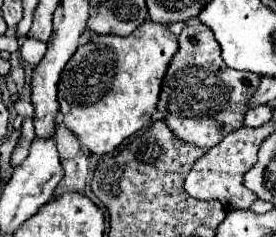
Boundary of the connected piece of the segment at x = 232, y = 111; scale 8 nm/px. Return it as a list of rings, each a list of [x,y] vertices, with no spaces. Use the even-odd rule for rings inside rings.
[[[191,19],[183,33],[179,35],[179,49],[173,55],[173,61],[169,63],[163,83],[161,83],[161,95],[159,95],[159,111],[163,113],[165,123],[169,129],[181,137],[183,141],[201,145],[201,147],[213,147],[217,145],[227,133],[235,131],[237,127],[243,125],[243,115],[245,115],[245,101],[249,101],[249,95],[255,93],[259,79],[255,73],[245,73],[245,71],[235,71],[229,69],[221,61],[221,49],[217,45],[217,39],[213,37],[213,31],[205,27],[201,21]]]

